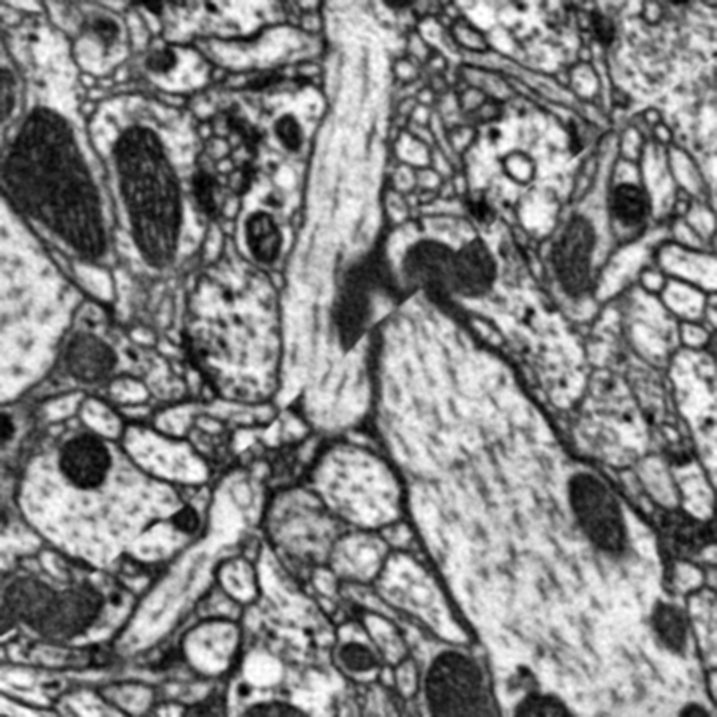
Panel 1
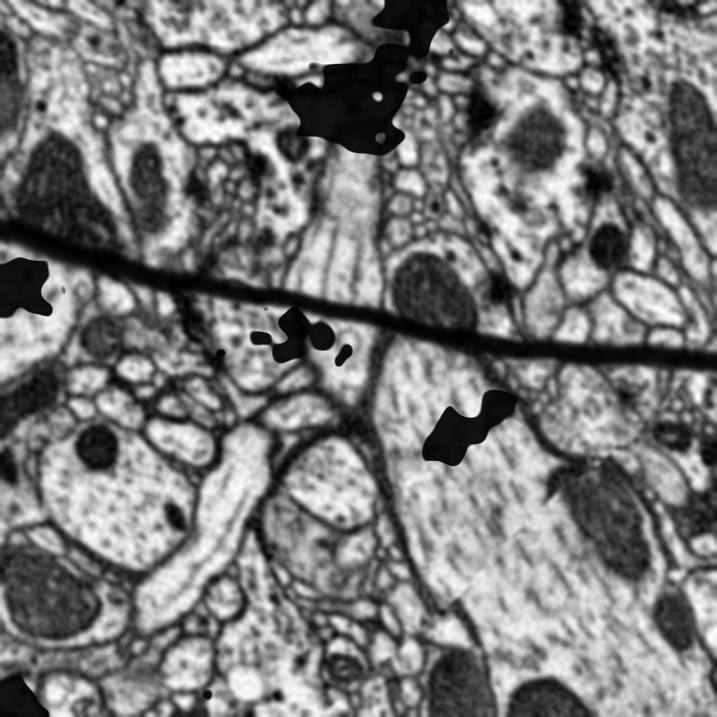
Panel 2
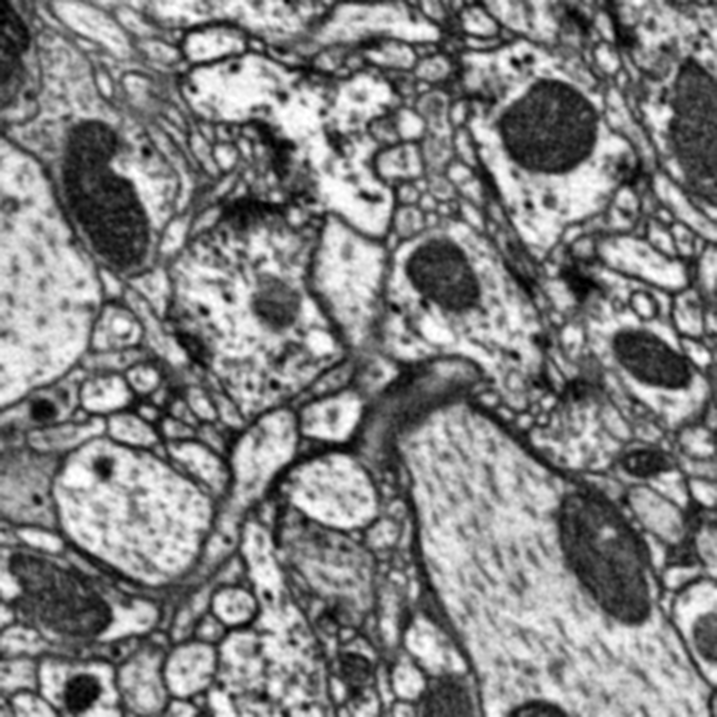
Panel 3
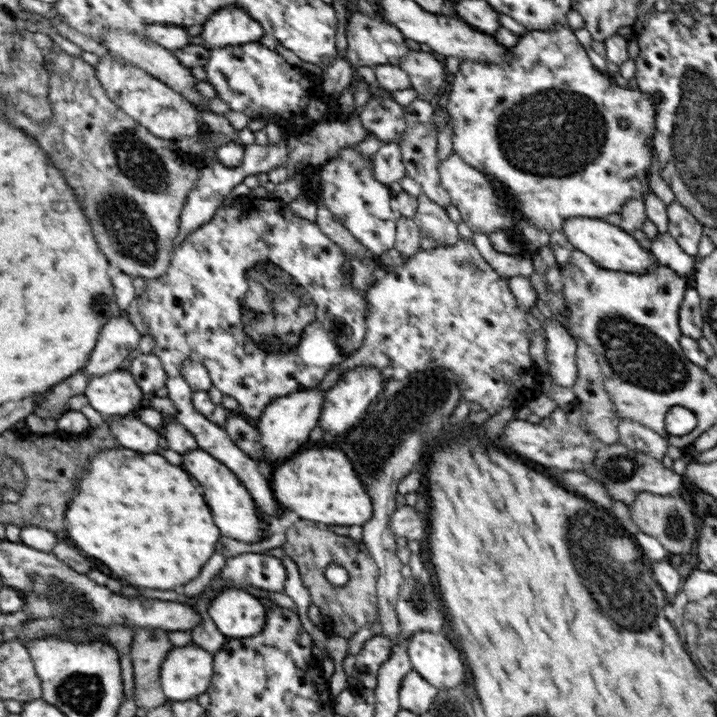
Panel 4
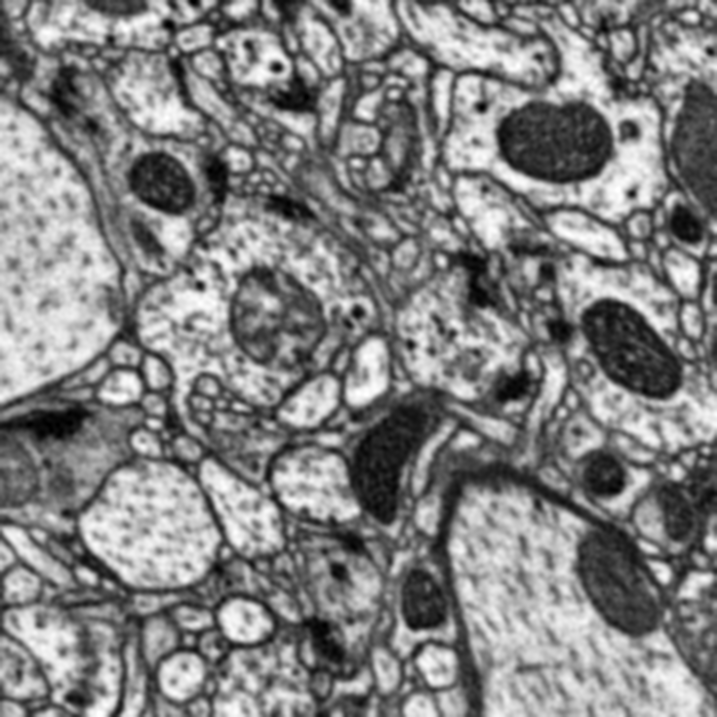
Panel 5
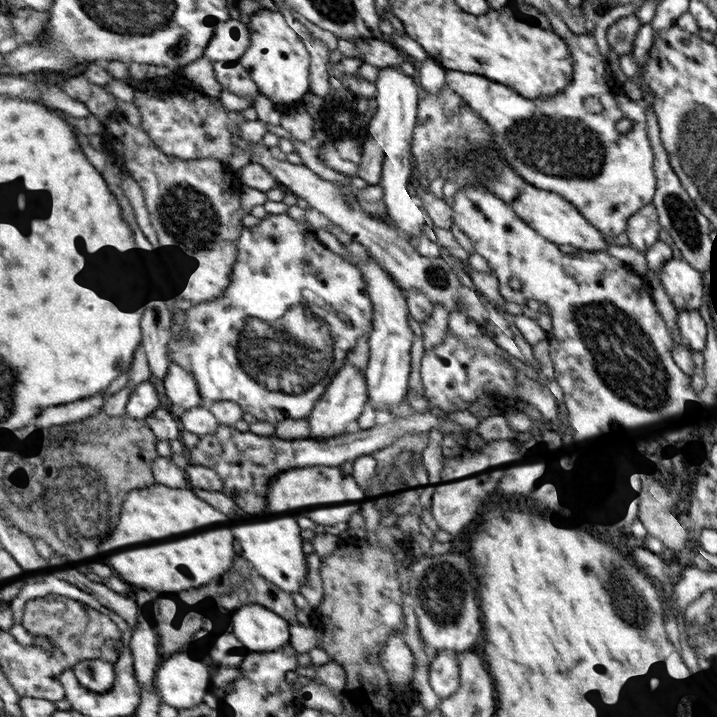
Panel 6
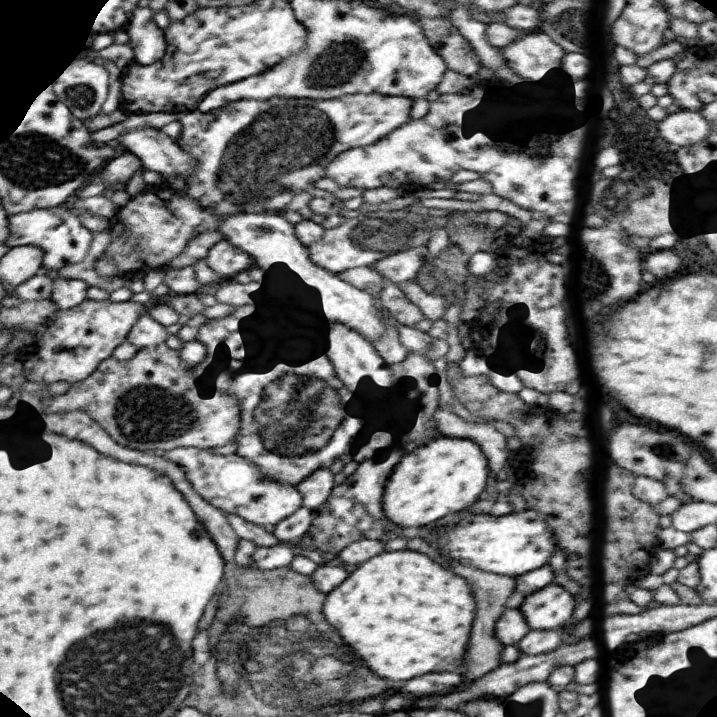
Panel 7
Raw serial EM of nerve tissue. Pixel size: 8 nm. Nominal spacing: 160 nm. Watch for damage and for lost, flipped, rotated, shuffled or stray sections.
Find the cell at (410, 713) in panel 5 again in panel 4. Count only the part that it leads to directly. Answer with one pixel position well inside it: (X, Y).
(415, 696)

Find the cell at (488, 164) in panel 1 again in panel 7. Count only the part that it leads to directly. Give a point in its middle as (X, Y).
(355, 45)

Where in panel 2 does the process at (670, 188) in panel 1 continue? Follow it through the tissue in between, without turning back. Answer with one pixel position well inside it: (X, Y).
(642, 248)

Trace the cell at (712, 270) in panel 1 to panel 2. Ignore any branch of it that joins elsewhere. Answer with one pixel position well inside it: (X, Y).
(648, 300)

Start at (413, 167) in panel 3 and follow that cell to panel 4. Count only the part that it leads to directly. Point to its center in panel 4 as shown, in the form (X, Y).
(387, 166)

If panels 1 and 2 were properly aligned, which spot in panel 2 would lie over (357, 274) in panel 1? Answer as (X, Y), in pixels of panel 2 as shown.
(356, 292)

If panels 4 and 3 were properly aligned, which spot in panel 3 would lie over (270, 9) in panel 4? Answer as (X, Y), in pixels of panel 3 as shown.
(270, 9)

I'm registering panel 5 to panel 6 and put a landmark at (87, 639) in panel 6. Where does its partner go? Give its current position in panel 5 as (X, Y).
(81, 641)

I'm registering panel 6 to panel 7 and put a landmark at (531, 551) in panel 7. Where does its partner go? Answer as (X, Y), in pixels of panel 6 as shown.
(300, 591)

